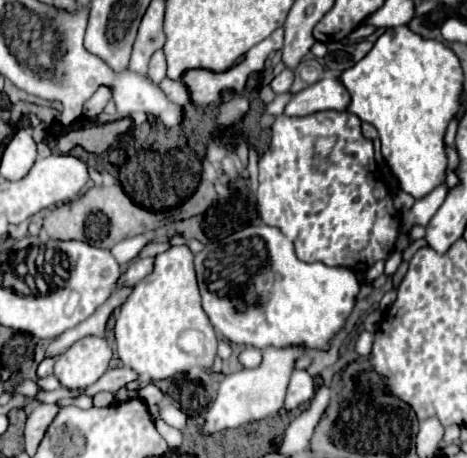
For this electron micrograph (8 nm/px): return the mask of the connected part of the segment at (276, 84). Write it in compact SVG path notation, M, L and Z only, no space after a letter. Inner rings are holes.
M285 68L279 76L275 76L275 78L273 78L271 88L273 88L273 92L275 92L275 94L283 94L283 92L289 92L291 84L293 84L293 70Z

